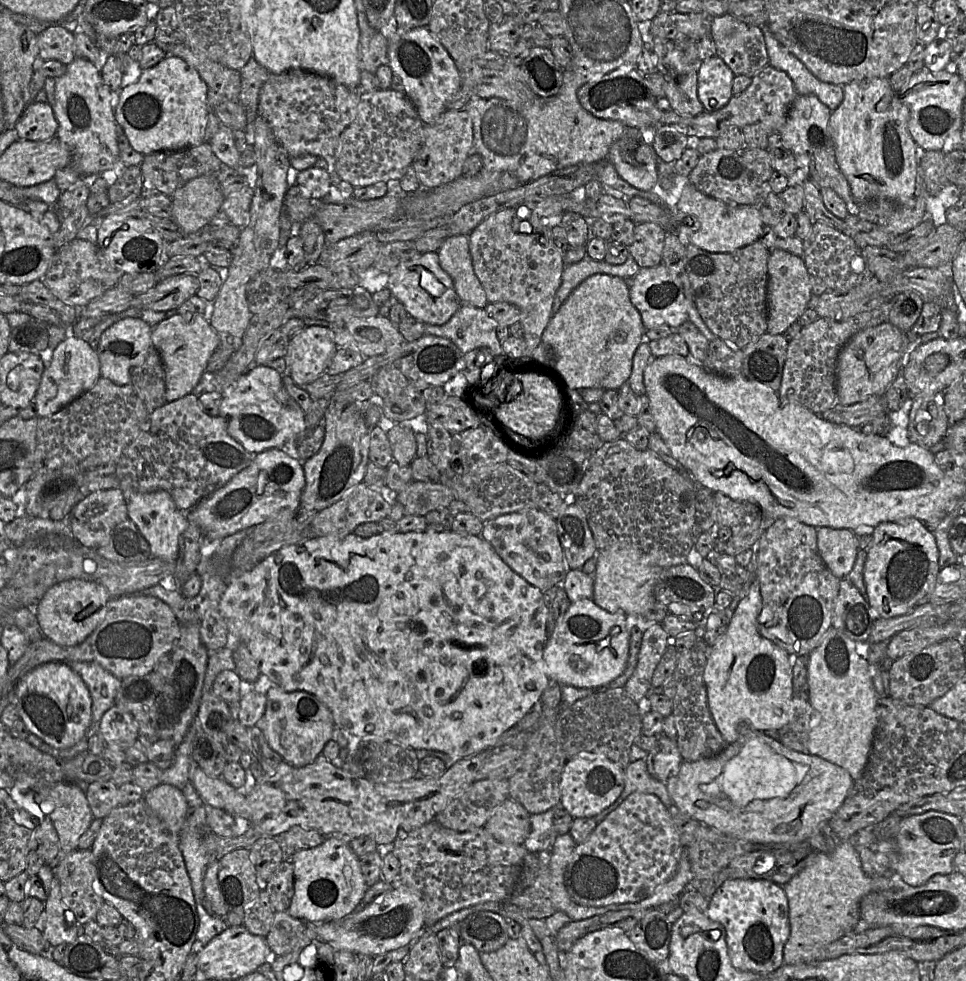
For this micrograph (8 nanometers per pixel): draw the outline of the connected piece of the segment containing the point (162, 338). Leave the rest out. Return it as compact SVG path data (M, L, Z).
M173 315L153 327L151 340L164 365L167 403L192 392L206 371L208 360L220 345L219 335L203 315Z

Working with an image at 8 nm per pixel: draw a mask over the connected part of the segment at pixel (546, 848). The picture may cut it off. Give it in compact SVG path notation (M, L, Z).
M553 807L543 813L530 816L531 831L523 843L530 854L537 854L541 857L552 850L559 835L553 823L555 810L556 808Z

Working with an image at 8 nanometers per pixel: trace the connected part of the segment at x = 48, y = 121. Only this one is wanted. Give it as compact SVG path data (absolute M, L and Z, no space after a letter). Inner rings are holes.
M47 102L30 103L15 125L19 139L46 141L57 136L58 121Z

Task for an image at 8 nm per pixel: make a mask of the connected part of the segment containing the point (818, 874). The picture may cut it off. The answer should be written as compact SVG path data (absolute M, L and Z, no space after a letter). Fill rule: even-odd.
M851 840L839 841L832 854L812 850L802 869L783 888L788 899L790 936L784 946L784 964L821 960L821 950L843 936L854 933L859 923L859 905L872 891L899 890L907 885L896 872L886 876L867 875Z

